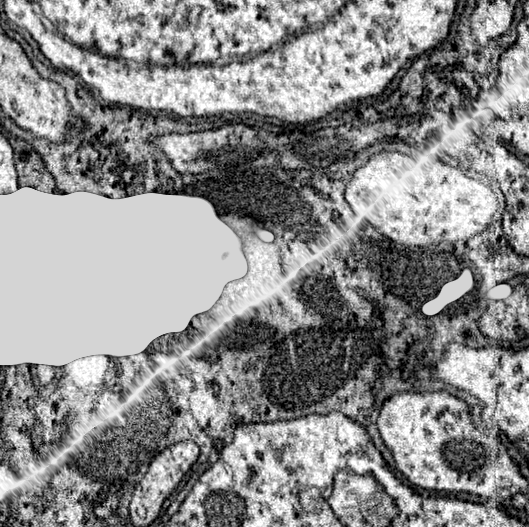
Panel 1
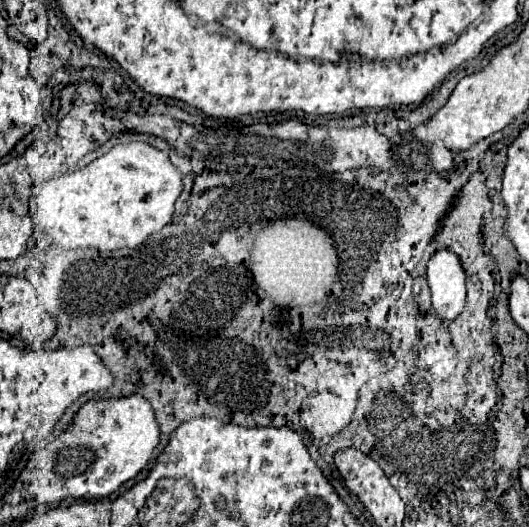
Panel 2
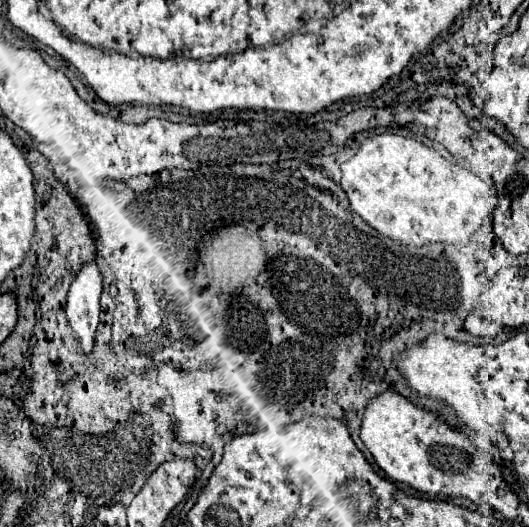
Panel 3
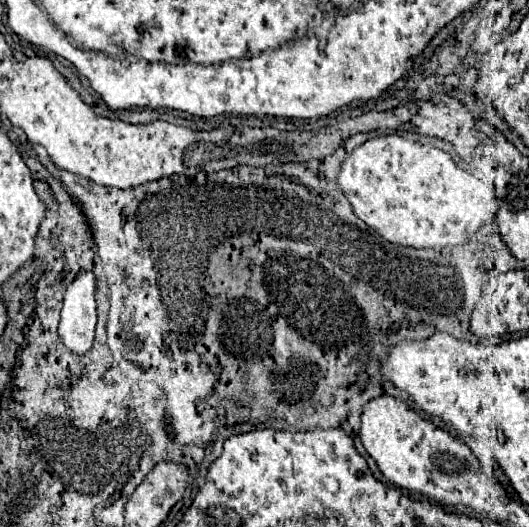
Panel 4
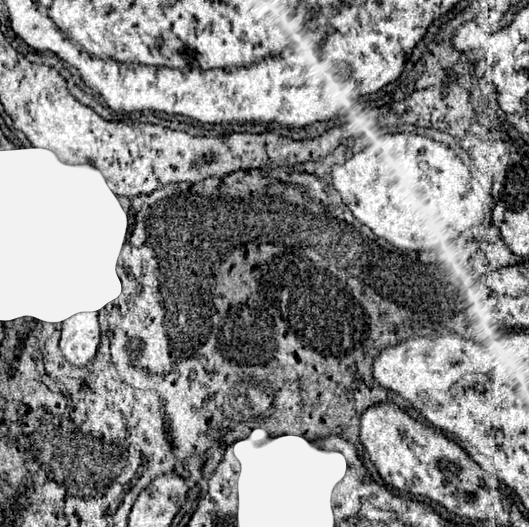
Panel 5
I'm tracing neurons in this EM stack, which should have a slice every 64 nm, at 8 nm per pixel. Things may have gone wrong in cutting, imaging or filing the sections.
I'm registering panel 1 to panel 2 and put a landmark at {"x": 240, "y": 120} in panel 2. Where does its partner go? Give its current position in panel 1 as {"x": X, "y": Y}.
{"x": 284, "y": 124}

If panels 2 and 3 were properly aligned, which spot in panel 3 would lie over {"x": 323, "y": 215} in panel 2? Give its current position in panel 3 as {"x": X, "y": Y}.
{"x": 202, "y": 211}

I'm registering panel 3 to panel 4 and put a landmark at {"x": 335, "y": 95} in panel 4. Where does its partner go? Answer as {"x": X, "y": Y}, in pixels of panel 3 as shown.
{"x": 332, "y": 91}

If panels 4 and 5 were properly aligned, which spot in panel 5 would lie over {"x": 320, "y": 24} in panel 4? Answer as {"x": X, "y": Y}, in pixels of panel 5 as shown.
{"x": 316, "y": 20}

